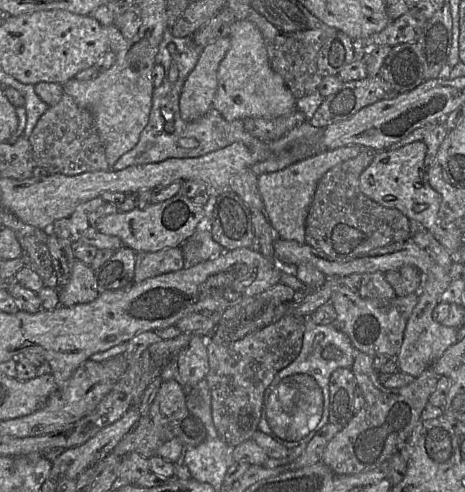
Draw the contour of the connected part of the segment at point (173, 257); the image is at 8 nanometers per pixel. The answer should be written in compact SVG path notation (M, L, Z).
M181 247L165 248L156 252L138 252L136 255L134 283L185 268Z

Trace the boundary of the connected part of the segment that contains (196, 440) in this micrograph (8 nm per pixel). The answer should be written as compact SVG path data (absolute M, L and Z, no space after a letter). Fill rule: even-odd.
M170 379L162 382L149 414L140 418L135 428L114 447L112 454L122 458L136 452L149 459L158 456L158 448L174 438L179 438L186 448L192 448L206 440L207 430L201 420L189 411L187 390L176 379Z

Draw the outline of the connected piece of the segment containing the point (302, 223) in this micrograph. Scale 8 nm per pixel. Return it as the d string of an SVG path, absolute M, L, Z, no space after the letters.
M344 146L323 151L282 170L258 176L258 188L264 204L264 212L278 238L306 244L306 220L319 181L336 165L359 155L363 148Z

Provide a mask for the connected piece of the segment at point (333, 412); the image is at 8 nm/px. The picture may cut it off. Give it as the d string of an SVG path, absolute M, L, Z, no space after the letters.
M336 369L329 381L330 412L329 422L345 427L353 418L354 393L358 389L351 369Z

